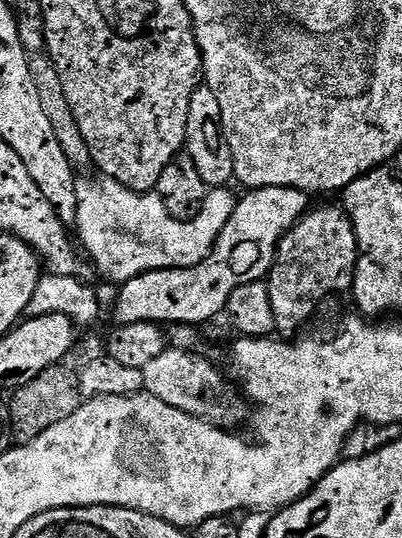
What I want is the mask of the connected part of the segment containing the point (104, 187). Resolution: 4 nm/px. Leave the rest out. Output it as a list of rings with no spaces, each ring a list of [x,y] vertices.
[[[91,175],[80,176],[75,183],[75,186],[77,187],[77,219],[75,220],[74,228],[76,230],[79,229],[79,235],[83,239],[84,245],[82,245],[82,248],[85,250],[85,253],[85,248],[87,248],[87,253],[92,257],[93,260],[95,260],[96,267],[99,268],[101,272],[108,273],[106,276],[115,283],[128,281],[134,277],[139,277],[142,275],[142,273],[148,273],[154,269],[188,269],[189,267],[193,267],[197,263],[204,261],[206,257],[210,255],[212,247],[217,243],[217,239],[221,235],[221,231],[225,231],[225,223],[229,223],[229,215],[233,215],[237,200],[236,194],[233,195],[230,193],[232,191],[230,188],[212,188],[210,192],[208,192],[205,203],[201,207],[201,211],[196,215],[196,217],[192,217],[189,221],[178,221],[176,217],[170,217],[166,209],[164,209],[163,201],[159,197],[158,192],[152,191],[142,194],[138,193],[137,191],[133,191],[129,187],[125,187],[121,183],[117,183],[117,179],[113,179],[112,177],[95,175],[95,178],[91,178],[87,176]]]

